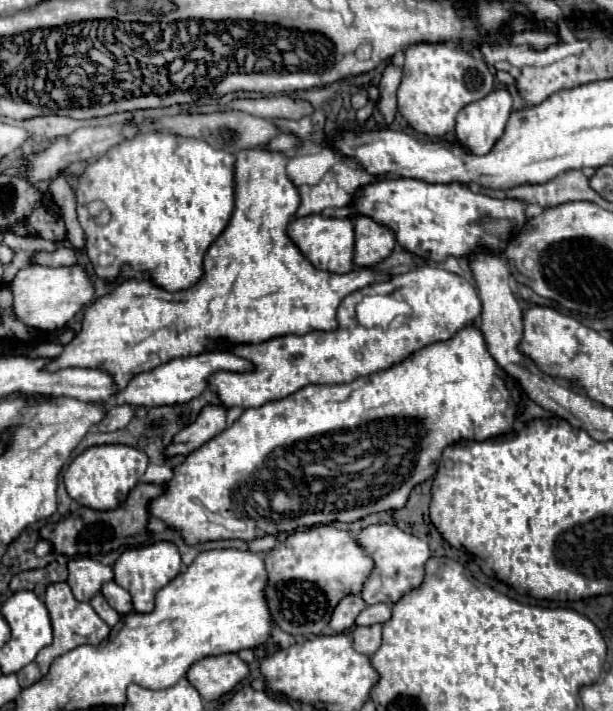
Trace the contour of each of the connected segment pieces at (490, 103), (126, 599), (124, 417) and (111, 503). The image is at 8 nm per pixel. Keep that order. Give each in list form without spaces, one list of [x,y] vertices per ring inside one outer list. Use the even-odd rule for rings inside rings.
[[[493,89],[479,101],[465,105],[457,115],[455,135],[461,145],[473,153],[489,153],[503,135],[511,113],[511,95],[507,89]]]
[[[115,581],[105,583],[103,589],[101,589],[101,593],[103,593],[103,597],[107,599],[107,603],[109,603],[119,615],[127,615],[127,613],[133,611],[131,595],[129,595],[123,587],[119,587]]]
[[[117,405],[117,407],[111,407],[105,415],[105,419],[101,421],[101,429],[103,431],[117,431],[117,429],[123,429],[127,427],[127,423],[131,421],[133,417],[133,407],[131,405]]]
[[[97,445],[85,449],[77,455],[65,471],[65,487],[67,493],[85,507],[91,509],[115,509],[121,501],[125,501],[127,493],[137,485],[139,477],[147,469],[147,455],[129,445]]]

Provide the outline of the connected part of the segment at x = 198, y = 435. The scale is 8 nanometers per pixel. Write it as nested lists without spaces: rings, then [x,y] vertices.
[[[225,405],[203,407],[201,413],[197,415],[197,419],[173,437],[171,445],[167,447],[167,457],[189,455],[191,451],[199,449],[203,443],[207,443],[209,439],[213,439],[215,435],[219,435],[227,427],[225,419],[227,419]]]

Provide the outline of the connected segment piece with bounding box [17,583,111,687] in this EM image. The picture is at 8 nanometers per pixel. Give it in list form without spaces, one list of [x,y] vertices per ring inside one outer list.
[[[51,583],[47,587],[47,593],[45,593],[45,605],[47,605],[47,611],[49,611],[49,617],[51,617],[51,625],[55,625],[55,639],[53,639],[51,645],[43,647],[37,653],[37,657],[17,673],[17,677],[21,681],[21,687],[29,687],[29,685],[37,683],[49,671],[49,667],[51,667],[55,657],[59,657],[59,655],[63,655],[63,653],[79,647],[79,645],[85,645],[85,643],[97,645],[111,631],[109,625],[105,625],[105,621],[99,619],[99,615],[93,611],[93,607],[89,603],[79,603],[73,597],[73,593],[71,593],[67,583]]]

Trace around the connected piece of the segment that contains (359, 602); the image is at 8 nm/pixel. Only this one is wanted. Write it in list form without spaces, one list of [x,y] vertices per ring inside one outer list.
[[[347,595],[339,601],[339,605],[335,607],[333,611],[333,617],[331,617],[331,623],[329,627],[335,631],[335,633],[343,633],[347,629],[351,629],[355,625],[355,619],[357,615],[365,609],[365,601],[359,597],[359,595]]]

